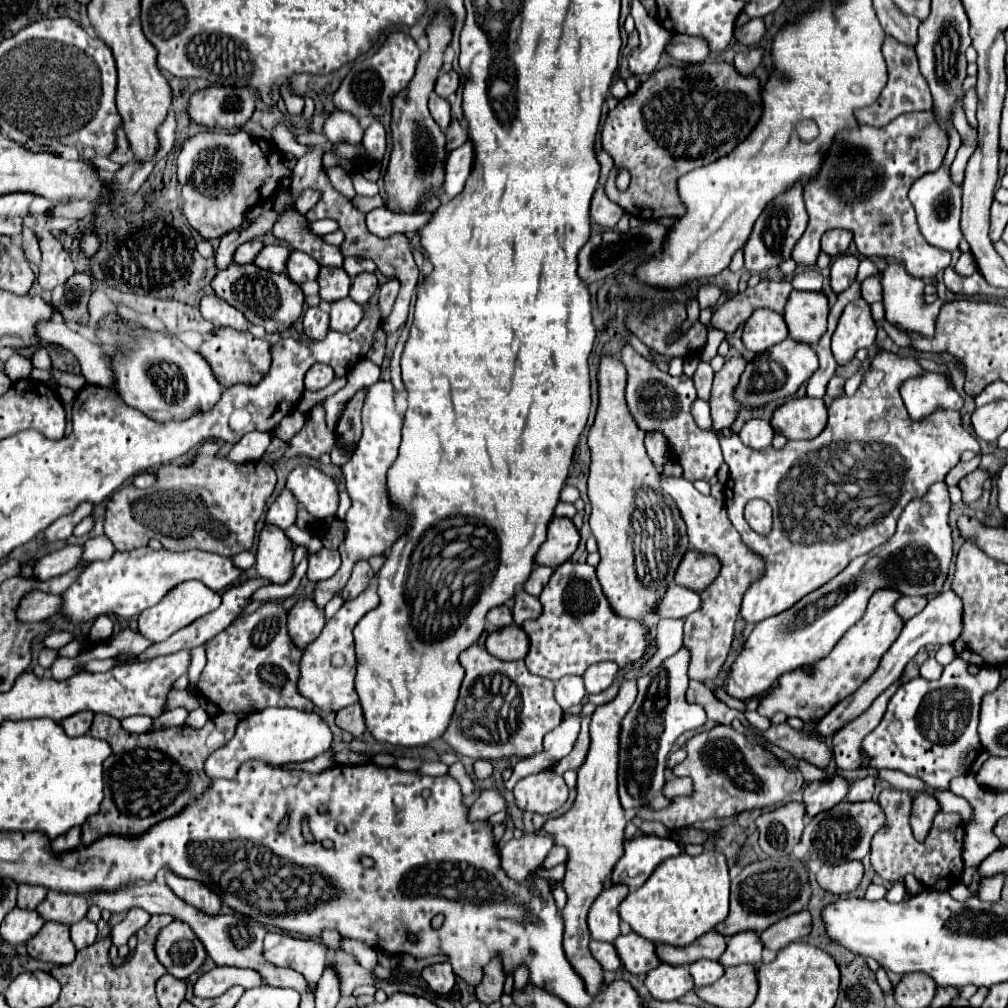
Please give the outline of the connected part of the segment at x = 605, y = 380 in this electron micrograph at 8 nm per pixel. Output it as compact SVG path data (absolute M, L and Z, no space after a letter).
M603 354L599 360L599 408L595 422L589 430L591 472L589 472L589 500L591 500L591 530L599 544L601 562L597 566L597 578L613 610L619 616L643 618L653 614L653 604L662 598L666 586L645 586L635 572L633 564L633 528L631 514L635 510L635 492L643 486L659 488L657 470L645 452L645 432L633 422L629 408L625 406L625 382L627 372L619 358Z

